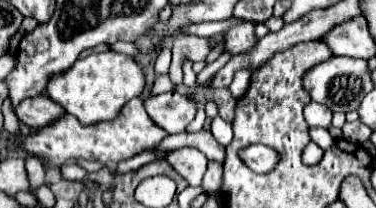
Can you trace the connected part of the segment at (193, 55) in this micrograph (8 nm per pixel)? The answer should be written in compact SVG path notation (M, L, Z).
M180 34L172 45L172 65L170 65L170 79L180 87L182 85L182 63L184 61L204 61L210 53L208 45L202 45L202 39L190 34Z

